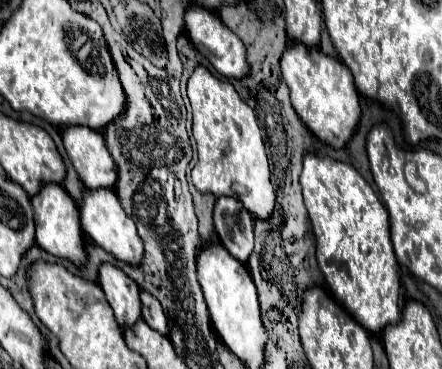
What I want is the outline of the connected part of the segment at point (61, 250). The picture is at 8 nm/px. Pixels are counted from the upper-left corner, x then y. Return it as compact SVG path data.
M46 183L40 189L40 193L32 197L32 205L34 205L34 221L36 221L36 243L50 255L68 259L76 267L82 267L82 263L86 263L86 249L82 239L82 227L78 223L78 207L72 201L72 197L66 193L66 189L58 183Z

